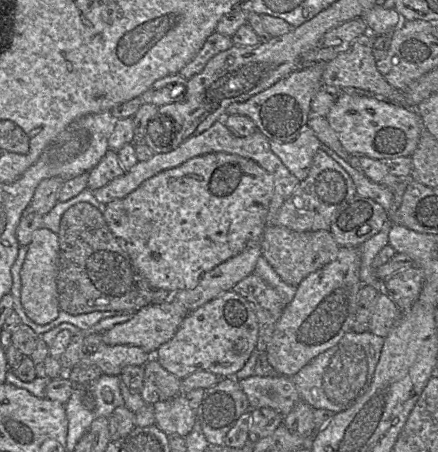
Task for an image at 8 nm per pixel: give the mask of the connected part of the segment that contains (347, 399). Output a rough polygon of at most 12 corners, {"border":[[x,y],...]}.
{"border":[[347,332],[290,377],[334,414],[369,388],[384,339]]}

